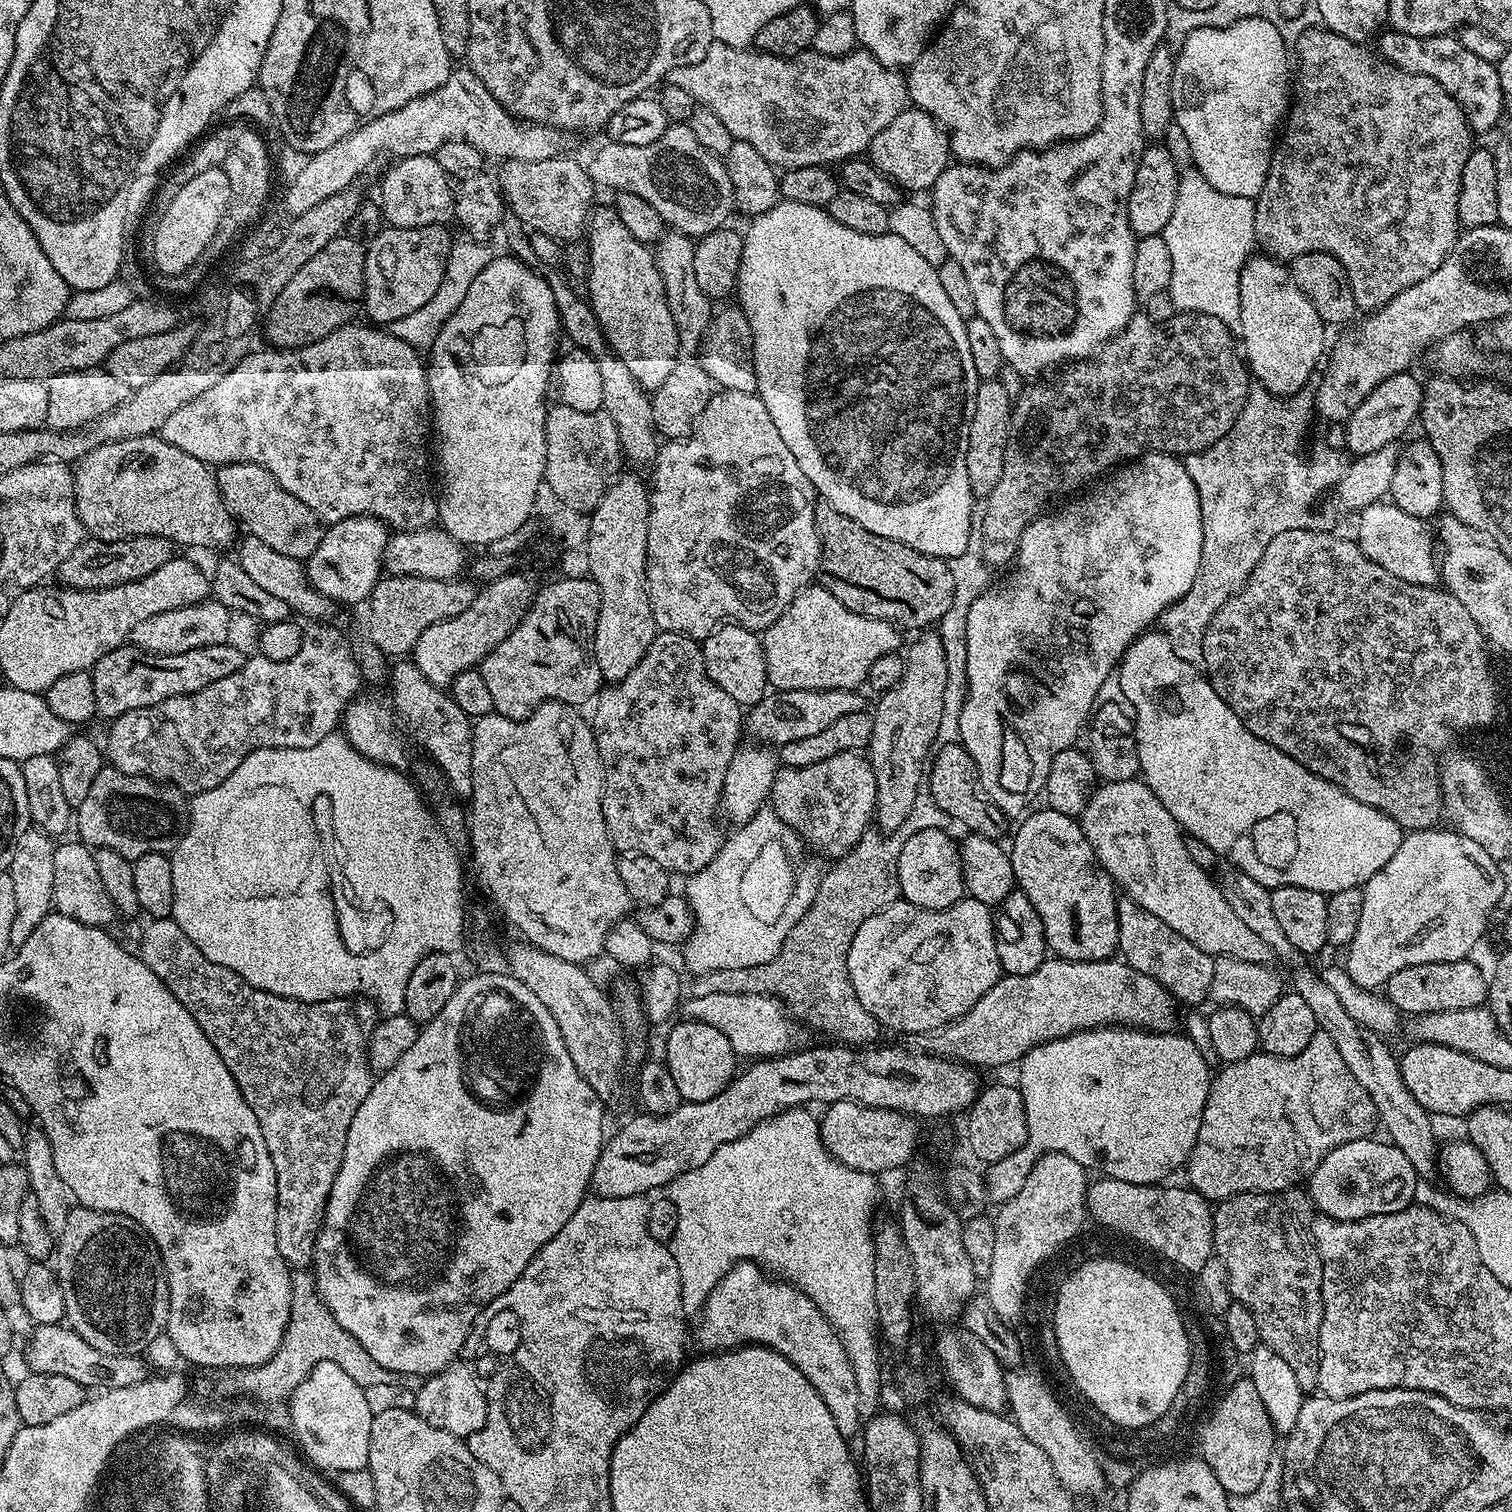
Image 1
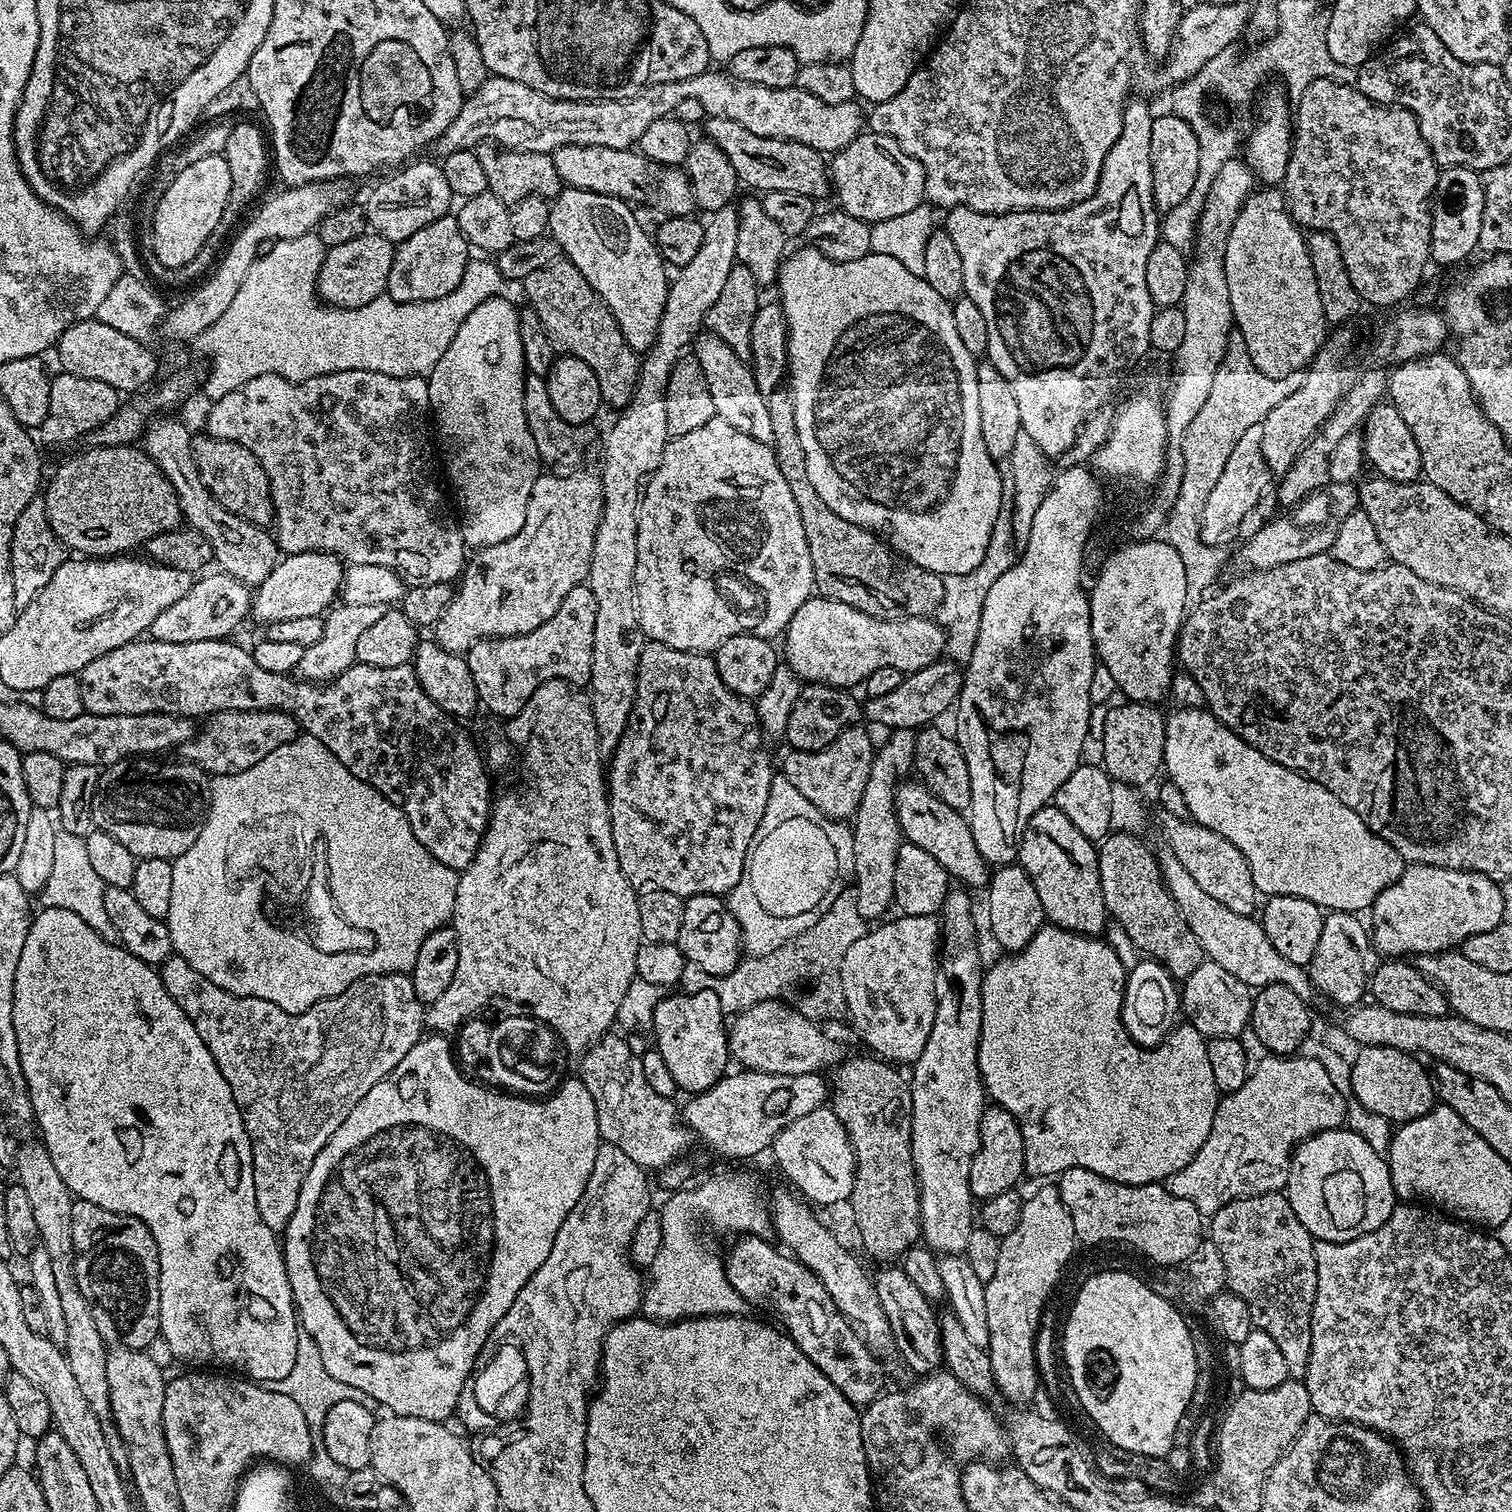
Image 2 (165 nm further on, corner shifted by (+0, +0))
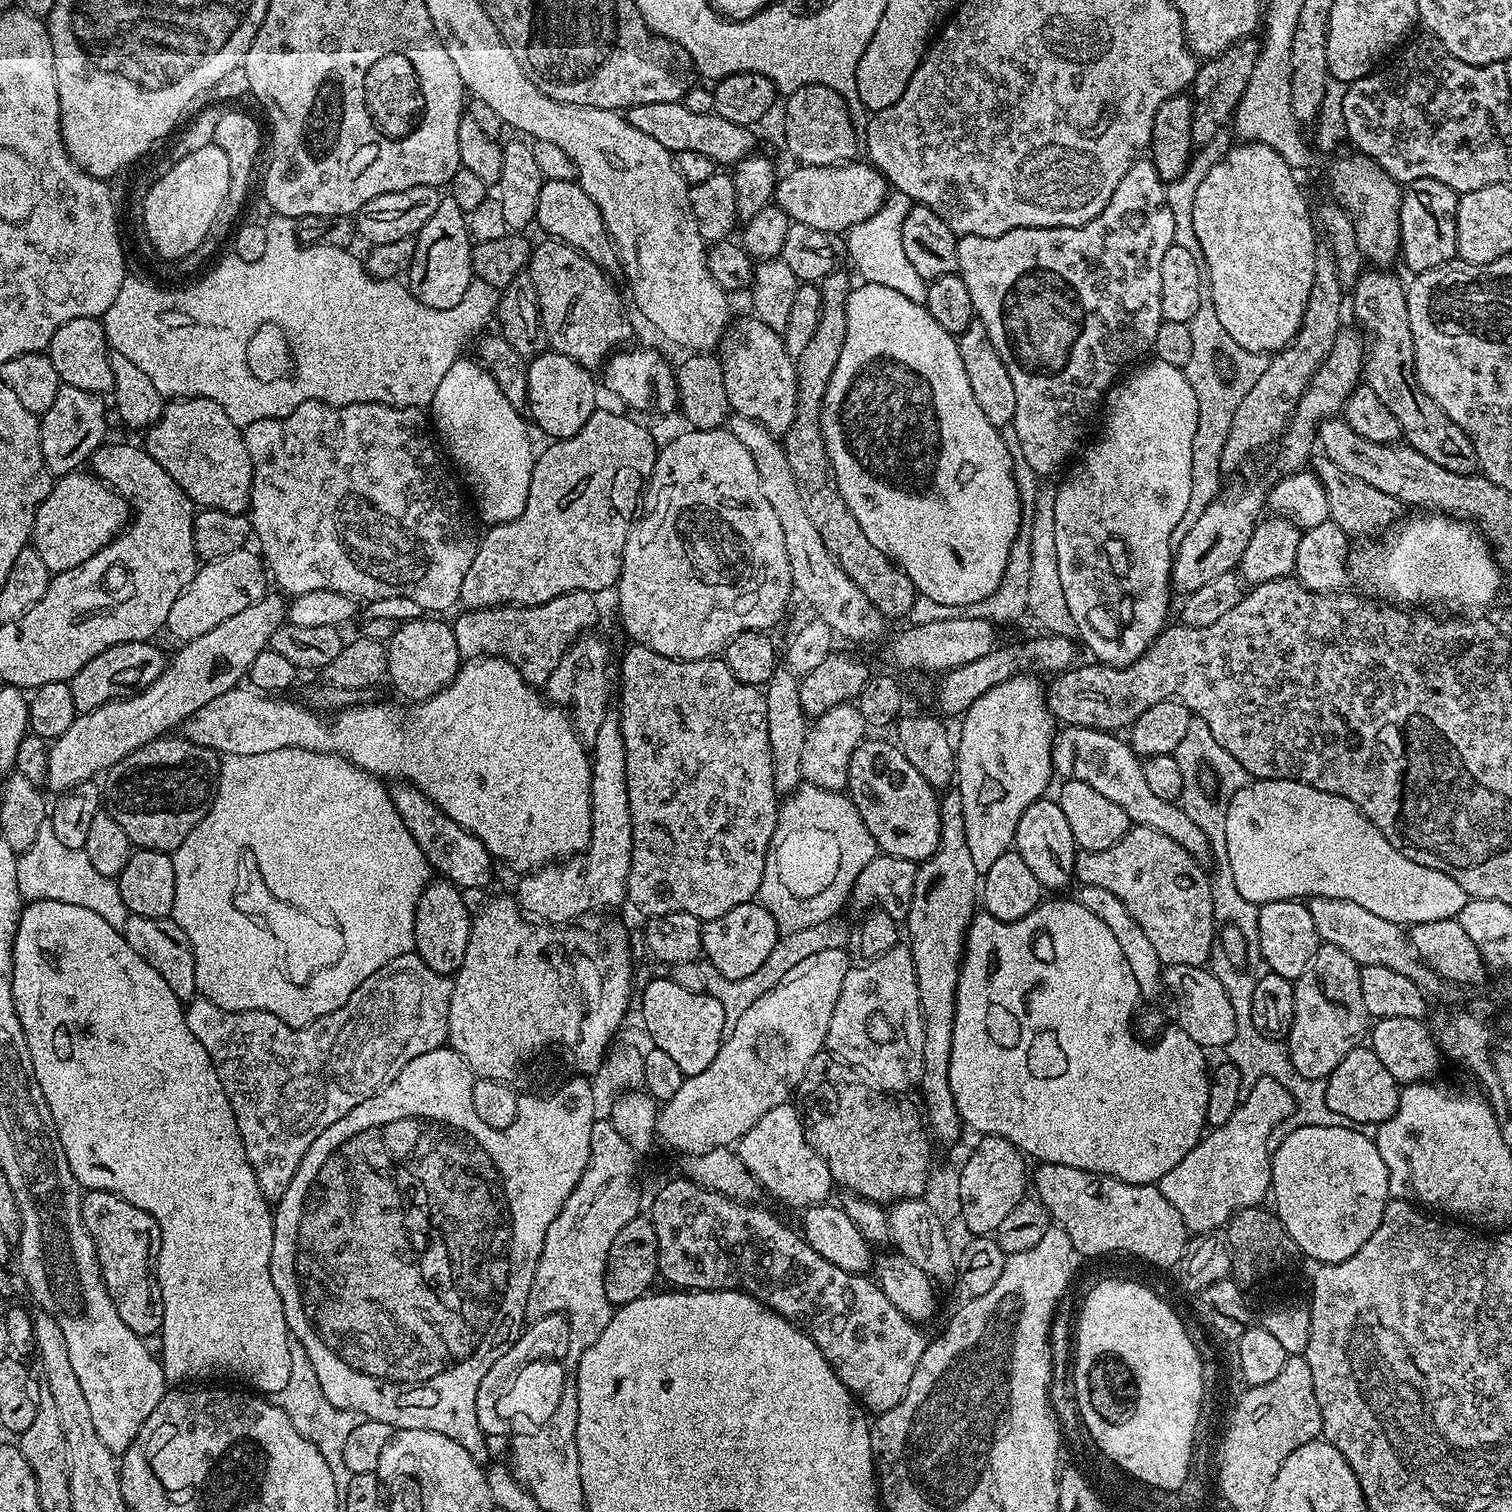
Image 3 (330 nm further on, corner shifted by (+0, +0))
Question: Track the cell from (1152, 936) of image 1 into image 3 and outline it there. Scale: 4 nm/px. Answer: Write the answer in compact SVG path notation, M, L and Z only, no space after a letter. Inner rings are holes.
M1135 825L1129 827L1127 834L1106 850L1077 851L1075 879L1080 880L1081 885L1110 890L1142 926L1143 933L1150 938L1164 966L1181 964L1199 968L1213 959L1212 944L1214 948L1218 940L1218 917L1212 905L1212 877L1209 869L1207 871L1203 867L1205 865L1201 861L1191 856L1173 838L1168 838L1148 825Z

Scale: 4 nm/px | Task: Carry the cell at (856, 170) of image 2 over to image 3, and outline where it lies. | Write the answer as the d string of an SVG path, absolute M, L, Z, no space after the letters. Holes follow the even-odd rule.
M849 162L834 166L796 166L793 172L779 177L774 203L787 214L789 221L814 226L823 232L847 233L848 229L866 222L884 204L890 185L871 163Z

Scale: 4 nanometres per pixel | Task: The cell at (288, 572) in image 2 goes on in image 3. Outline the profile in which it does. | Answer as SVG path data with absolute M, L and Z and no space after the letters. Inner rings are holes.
M266 594L254 606L246 606L246 610L226 618L226 622L214 626L210 634L202 634L202 638L194 638L183 645L184 648L176 657L169 659L164 666L164 673L149 687L137 692L135 696L125 696L123 700L112 700L108 704L98 706L89 712L81 712L77 715L70 730L62 734L57 740L51 741L48 749L48 779L47 787L53 788L53 793L67 792L69 788L78 786L83 780L91 780L107 773L122 758L126 758L131 752L137 752L142 746L146 746L152 740L159 740L171 728L176 729L183 725L190 714L202 710L218 694L226 694L226 690L237 687L247 677L250 670L250 662L258 658L258 654L268 647L268 639L286 622L286 600L283 595Z

